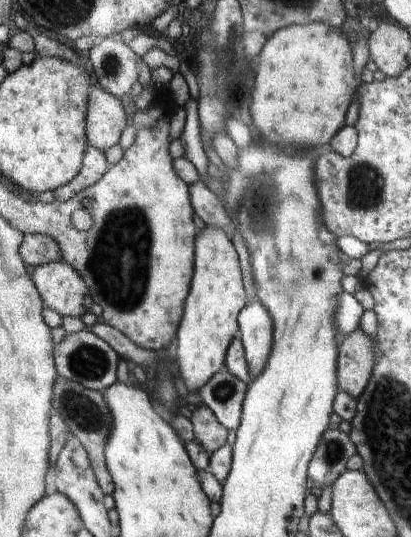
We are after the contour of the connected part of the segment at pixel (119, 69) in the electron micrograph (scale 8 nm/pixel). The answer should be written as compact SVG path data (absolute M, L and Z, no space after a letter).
M120 36L113 38L102 38L97 40L94 47L90 49L89 59L93 65L93 71L97 75L99 85L113 96L128 98L131 86L137 81L137 65L135 64L135 53Z

